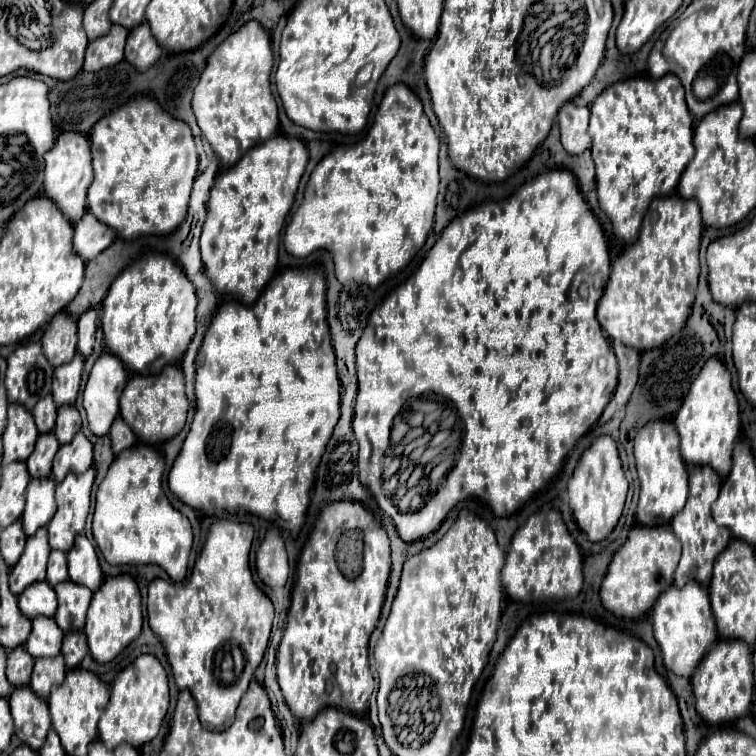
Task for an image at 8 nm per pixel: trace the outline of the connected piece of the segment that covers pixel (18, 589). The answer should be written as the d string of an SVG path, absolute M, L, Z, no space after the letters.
M40 529L34 537L30 537L26 541L26 549L24 549L20 561L10 571L10 591L14 595L20 595L32 583L44 581L48 555L50 555L48 531L46 529Z

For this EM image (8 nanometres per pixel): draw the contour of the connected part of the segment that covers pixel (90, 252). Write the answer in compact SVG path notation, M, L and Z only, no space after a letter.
M84 213L82 221L74 225L74 253L82 257L84 261L94 259L98 253L102 253L106 247L112 245L116 239L116 233L108 229L108 225L100 225L92 213Z

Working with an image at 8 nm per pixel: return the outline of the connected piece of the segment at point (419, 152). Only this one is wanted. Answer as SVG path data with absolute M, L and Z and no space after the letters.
M392 85L374 117L374 125L358 145L338 145L314 169L304 201L284 233L284 247L294 257L324 249L332 253L338 281L358 281L376 289L386 277L404 269L426 243L434 223L438 197L438 135L422 111L420 99L404 85Z

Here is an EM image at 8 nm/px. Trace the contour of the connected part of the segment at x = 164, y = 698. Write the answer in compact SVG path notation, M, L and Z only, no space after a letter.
M152 655L138 657L130 667L126 667L110 689L110 703L104 711L104 717L98 725L98 737L108 747L114 749L120 743L128 743L132 747L142 747L144 743L152 741L160 725L168 713L170 697L168 697L168 675L160 661Z

